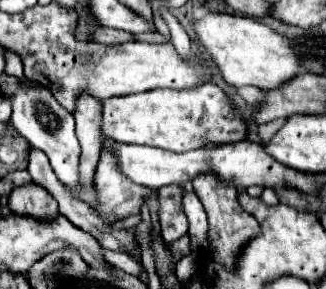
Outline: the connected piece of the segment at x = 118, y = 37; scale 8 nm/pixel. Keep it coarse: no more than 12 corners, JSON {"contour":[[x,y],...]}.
{"contour":[[99,28],[93,40],[101,44],[125,44],[133,34]]}

